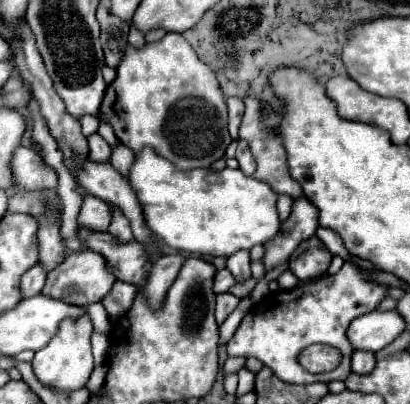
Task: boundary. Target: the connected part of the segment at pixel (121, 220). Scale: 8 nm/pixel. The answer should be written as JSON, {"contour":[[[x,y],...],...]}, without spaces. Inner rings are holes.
{"contour":[[[109,205],[109,207],[111,207],[111,211],[113,211],[113,219],[111,219],[111,225],[109,225],[107,231],[109,231],[113,237],[117,237],[119,241],[123,241],[123,243],[131,241],[131,239],[133,239],[133,233],[131,233],[131,227],[129,227],[127,217],[121,213],[119,207],[115,207],[115,205]]]}

